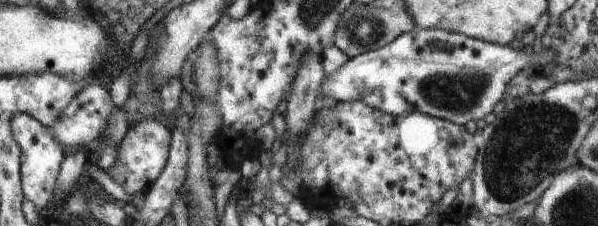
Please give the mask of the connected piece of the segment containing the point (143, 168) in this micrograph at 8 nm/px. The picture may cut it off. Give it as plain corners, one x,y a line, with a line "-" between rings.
147,117
135,125
129,125
125,137
120,141
117,165
106,172
117,185
123,187
129,197
133,197
137,193
146,193
167,165
171,140
170,130
157,118

